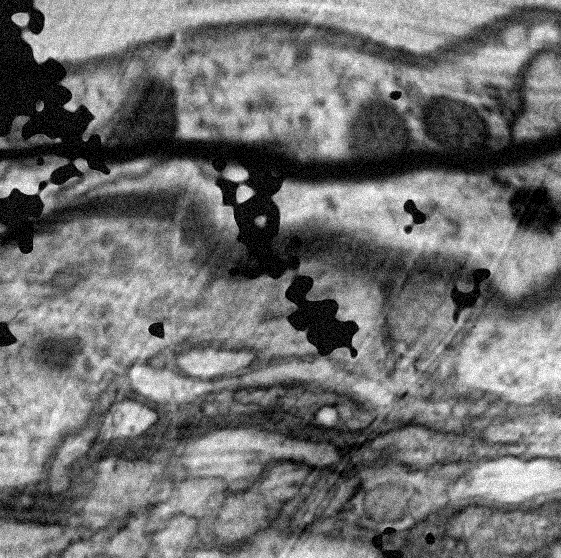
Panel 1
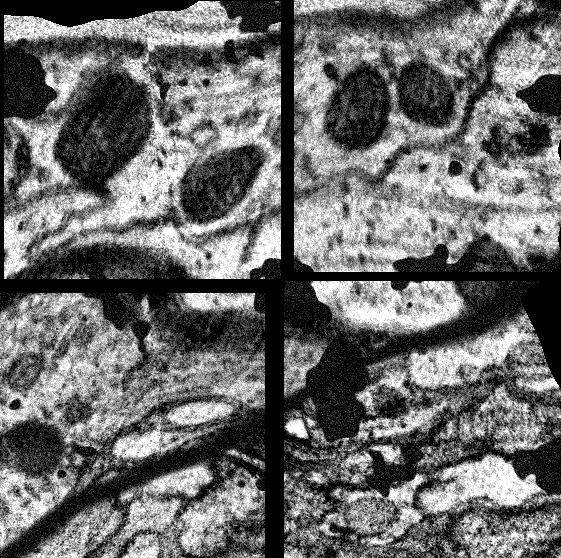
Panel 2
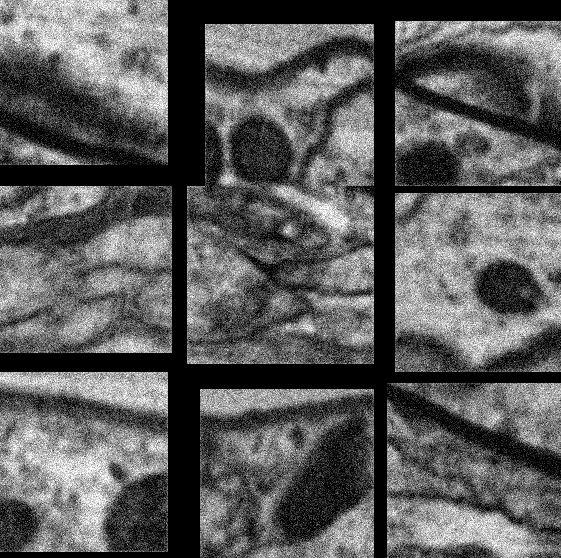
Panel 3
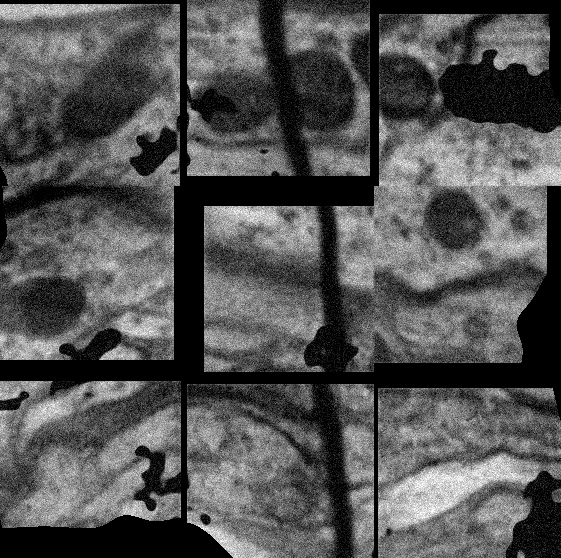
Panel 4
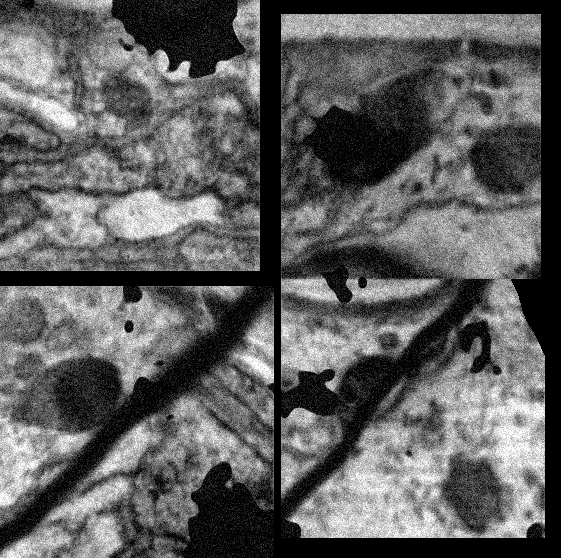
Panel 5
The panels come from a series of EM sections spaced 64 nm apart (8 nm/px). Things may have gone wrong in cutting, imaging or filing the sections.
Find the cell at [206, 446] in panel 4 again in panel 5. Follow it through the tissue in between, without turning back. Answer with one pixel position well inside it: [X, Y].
[122, 455]

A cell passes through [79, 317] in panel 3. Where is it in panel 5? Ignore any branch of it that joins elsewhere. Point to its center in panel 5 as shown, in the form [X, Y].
[103, 536]

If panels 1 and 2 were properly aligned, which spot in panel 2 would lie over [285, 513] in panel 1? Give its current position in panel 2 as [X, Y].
[252, 527]

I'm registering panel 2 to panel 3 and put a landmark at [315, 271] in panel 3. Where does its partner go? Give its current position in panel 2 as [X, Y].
[331, 471]

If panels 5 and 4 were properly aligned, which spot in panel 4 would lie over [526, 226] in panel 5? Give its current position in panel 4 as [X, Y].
[250, 161]

